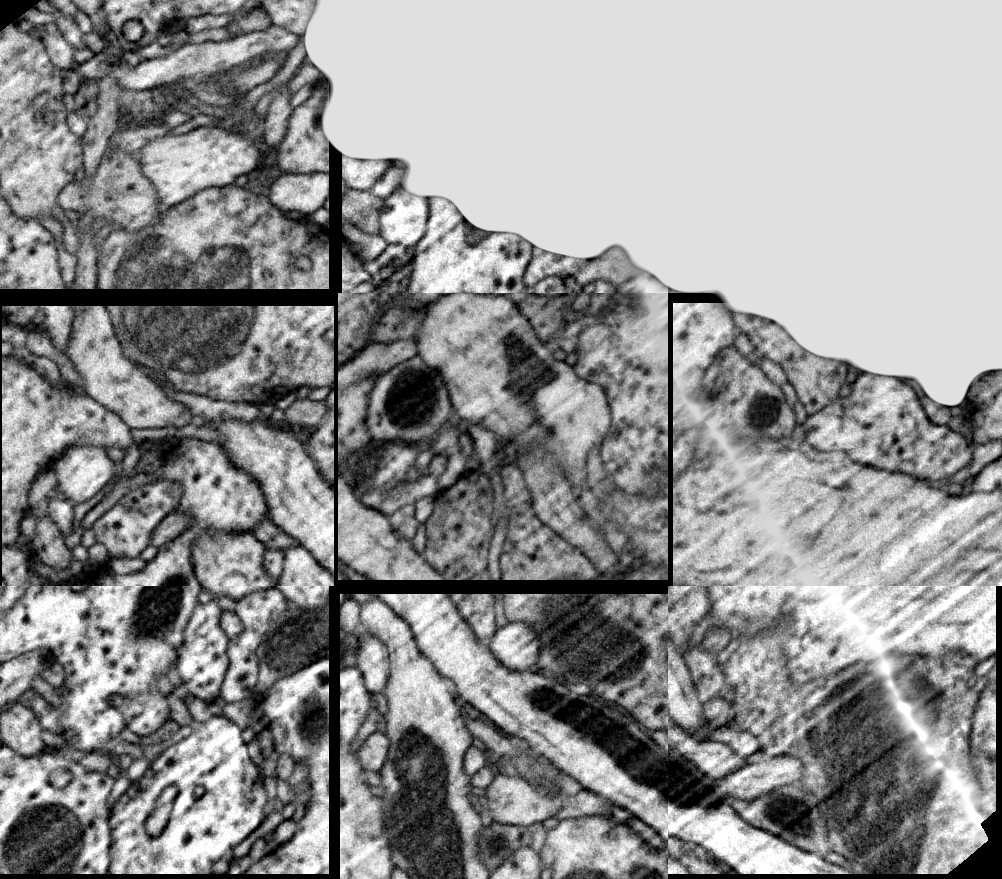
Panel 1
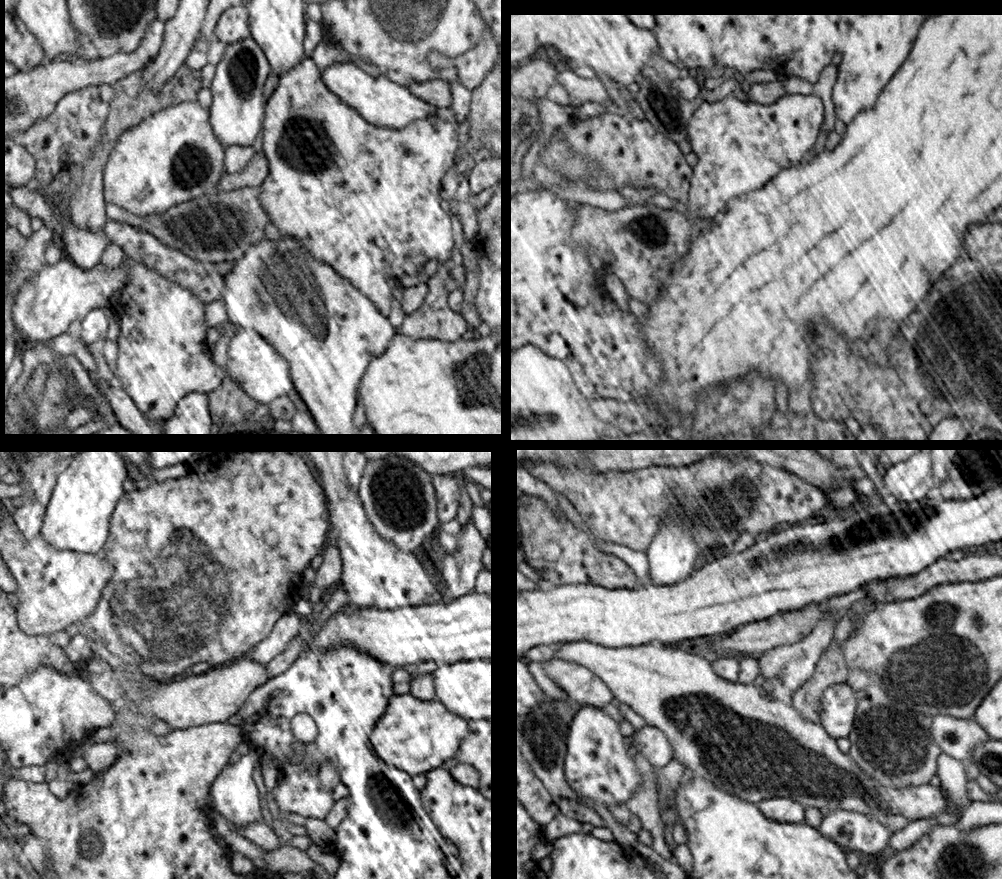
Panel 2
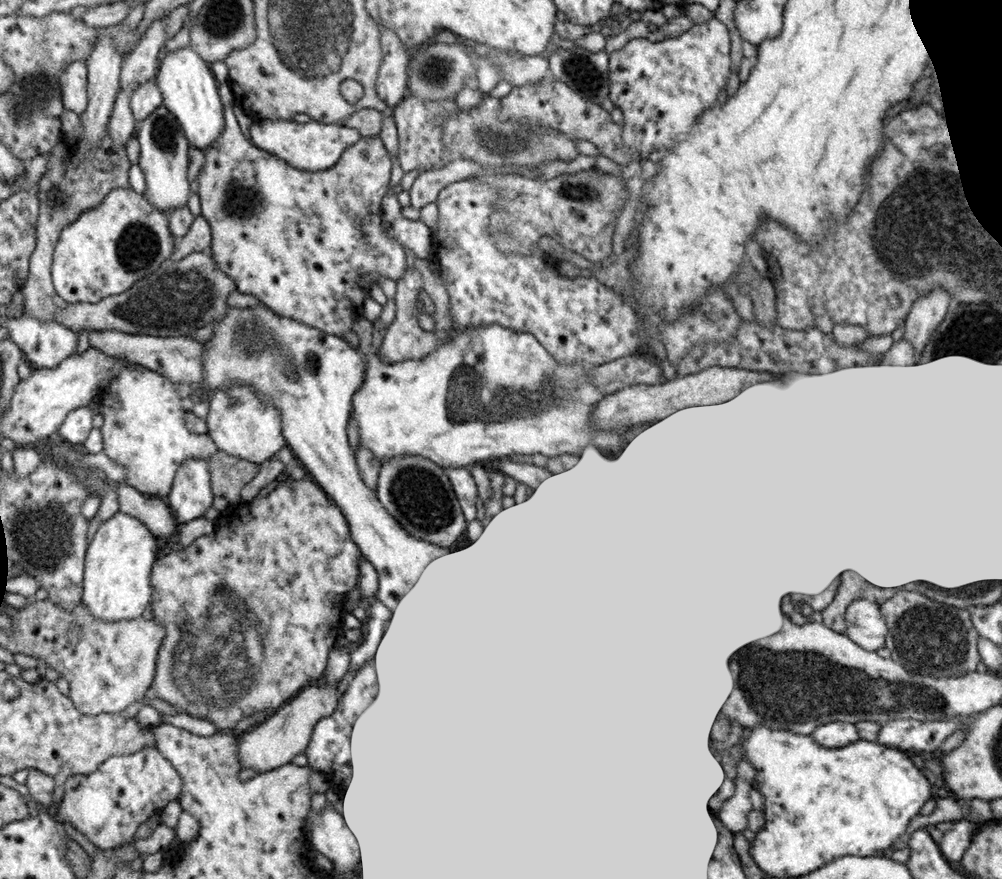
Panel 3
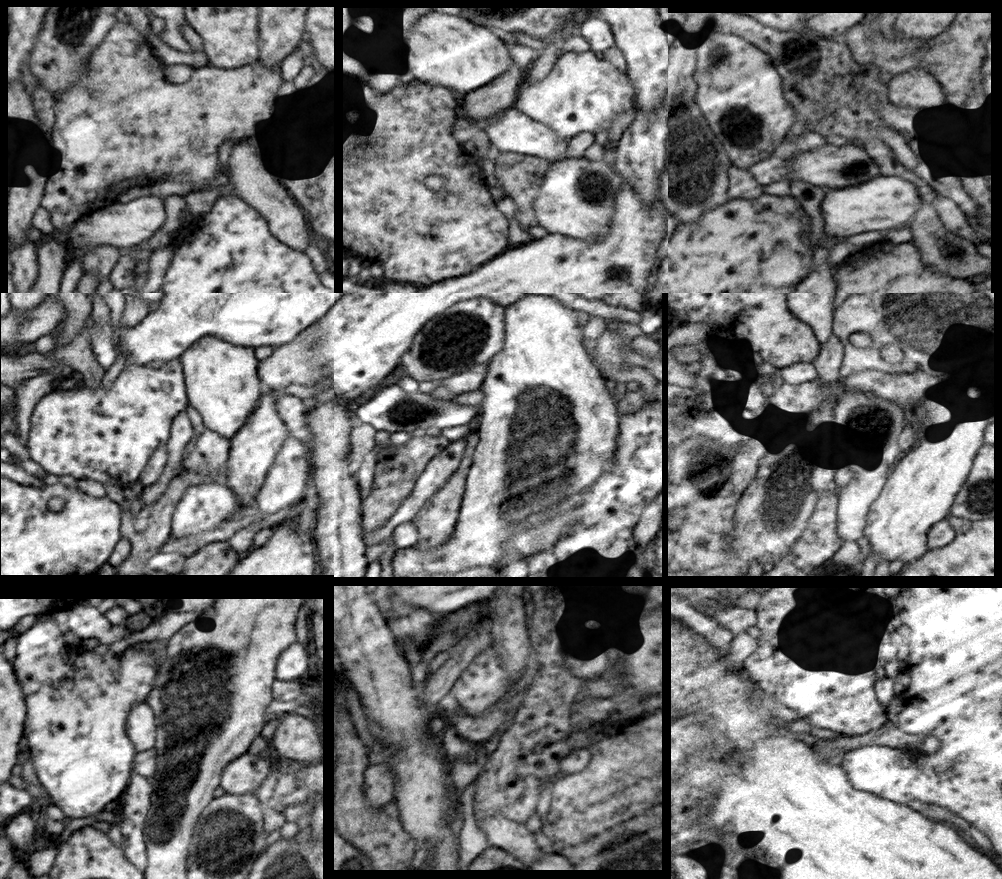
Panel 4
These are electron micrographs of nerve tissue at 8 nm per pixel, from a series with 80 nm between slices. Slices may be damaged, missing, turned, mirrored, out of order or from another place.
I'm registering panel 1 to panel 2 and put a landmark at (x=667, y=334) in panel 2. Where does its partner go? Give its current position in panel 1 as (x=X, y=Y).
(x=700, y=499)

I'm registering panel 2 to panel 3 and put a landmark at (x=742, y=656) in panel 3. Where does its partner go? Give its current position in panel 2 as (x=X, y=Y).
(x=704, y=713)

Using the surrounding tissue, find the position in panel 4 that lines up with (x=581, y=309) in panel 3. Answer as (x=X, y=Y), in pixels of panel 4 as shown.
(x=609, y=530)

